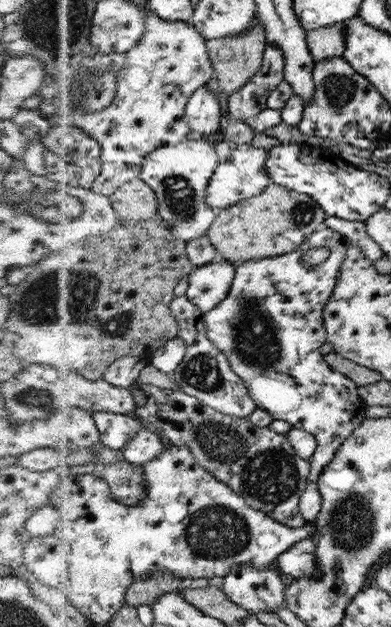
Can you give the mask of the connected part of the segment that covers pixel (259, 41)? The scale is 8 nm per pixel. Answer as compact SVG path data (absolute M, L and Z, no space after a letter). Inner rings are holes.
M259 18L257 23L255 23L255 29L251 29L251 33L247 33L247 35L243 33L241 37L207 40L215 76L220 79L224 91L229 95L237 93L261 71L264 66L266 48L268 47L267 33L268 31L263 25L263 21Z

